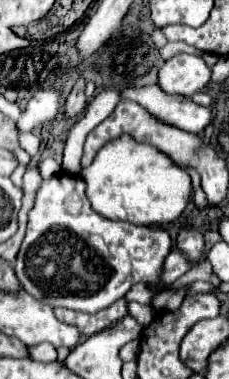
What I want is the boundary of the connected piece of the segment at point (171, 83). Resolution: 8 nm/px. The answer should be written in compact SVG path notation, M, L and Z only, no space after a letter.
M177 54L165 60L157 72L157 84L163 92L191 96L209 84L211 68L199 56Z

